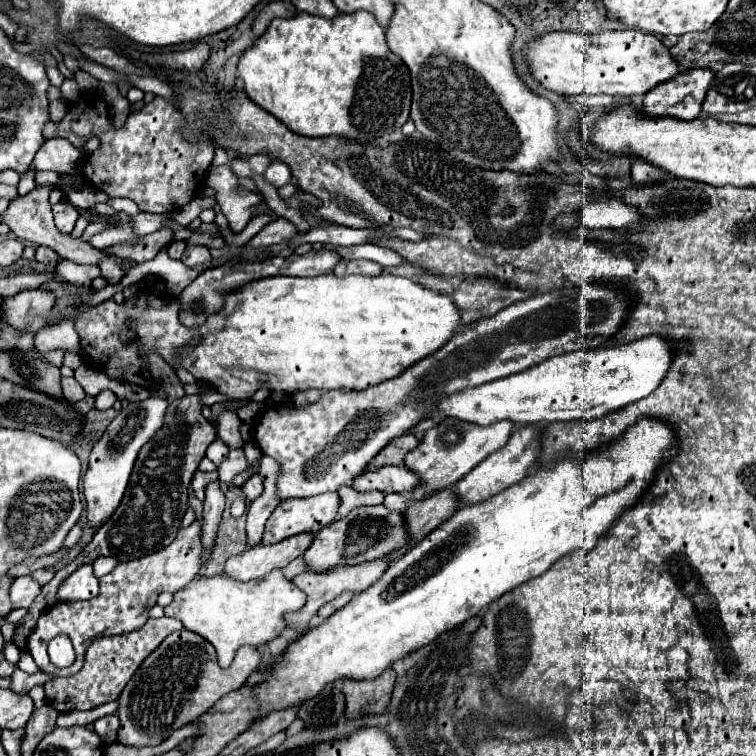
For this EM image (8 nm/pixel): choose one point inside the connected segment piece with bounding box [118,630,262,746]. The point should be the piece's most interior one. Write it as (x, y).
(181, 680)

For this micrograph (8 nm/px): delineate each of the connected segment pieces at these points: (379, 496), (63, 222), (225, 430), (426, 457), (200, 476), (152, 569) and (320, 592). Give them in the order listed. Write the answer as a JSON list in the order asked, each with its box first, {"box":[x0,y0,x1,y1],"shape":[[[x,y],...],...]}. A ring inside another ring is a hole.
[{"box":[338,488,384,518],"shape":[[[340,488],[340,512],[338,518],[344,518],[350,510],[358,508],[358,506],[376,506],[384,502],[384,494],[382,492],[358,492],[354,488]]]},{"box":[52,202,78,234],"shape":[[[58,202],[56,206],[52,206],[52,214],[54,214],[54,224],[60,232],[64,234],[70,234],[74,224],[76,224],[76,218],[78,218],[78,210],[68,204],[68,202]]]},{"box":[216,412,244,448],"shape":[[[222,412],[216,420],[216,432],[230,448],[242,448],[244,446],[239,431],[242,423],[238,414],[234,414],[234,412]]]},{"box":[406,418,514,500],"shape":[[[446,418],[438,426],[426,432],[420,446],[406,456],[406,466],[414,468],[416,474],[420,474],[420,488],[412,492],[414,500],[420,500],[420,496],[430,496],[436,492],[436,488],[448,488],[454,482],[458,482],[462,476],[466,476],[476,464],[480,464],[490,452],[502,448],[508,442],[508,436],[512,434],[514,422],[500,420],[490,426],[480,426],[466,420]]]},{"box":[192,472,218,500],"shape":[[[196,472],[194,478],[192,478],[192,490],[196,494],[198,500],[204,500],[204,490],[210,482],[216,482],[218,480],[218,472]]]},{"box":[28,522,200,676],"shape":[[[192,522],[188,528],[182,528],[172,544],[166,548],[148,554],[138,560],[118,564],[110,574],[100,578],[100,592],[92,600],[80,602],[58,602],[50,610],[46,610],[40,618],[32,634],[28,636],[28,650],[38,664],[38,668],[52,676],[72,676],[84,664],[84,652],[94,638],[128,634],[144,626],[148,620],[148,610],[156,604],[160,592],[178,592],[196,578],[200,570],[200,522]],[[58,634],[66,634],[72,640],[76,650],[76,662],[70,668],[56,668],[46,662],[46,646]]]},{"box":[288,560,390,630],"shape":[[[374,560],[374,562],[364,562],[364,564],[356,564],[356,566],[336,566],[336,568],[330,568],[326,572],[312,572],[312,570],[306,570],[302,574],[298,574],[292,582],[302,590],[306,592],[308,596],[308,602],[304,608],[300,608],[300,612],[292,612],[292,616],[288,616],[288,626],[296,628],[296,630],[302,630],[310,624],[310,618],[316,616],[318,608],[330,600],[334,600],[336,596],[340,596],[342,592],[352,592],[352,594],[360,594],[364,590],[368,590],[374,582],[378,582],[382,578],[382,574],[386,572],[390,560]]]}]

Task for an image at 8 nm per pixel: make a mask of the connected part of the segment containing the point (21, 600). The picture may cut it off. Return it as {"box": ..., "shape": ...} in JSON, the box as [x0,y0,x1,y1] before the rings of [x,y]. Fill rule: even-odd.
{"box":[10,576,40,608],"shape":[[[20,576],[14,580],[12,588],[10,588],[10,600],[12,600],[12,608],[28,608],[34,598],[40,594],[40,586],[30,578],[30,576]]]}

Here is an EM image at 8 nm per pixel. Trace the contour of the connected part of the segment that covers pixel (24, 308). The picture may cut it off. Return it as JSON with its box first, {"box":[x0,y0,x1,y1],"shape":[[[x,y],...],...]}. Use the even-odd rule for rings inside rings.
{"box":[4,290,54,332],"shape":[[[22,290],[12,298],[4,298],[4,320],[24,328],[28,332],[38,332],[48,326],[54,306],[54,294],[46,290]]]}

